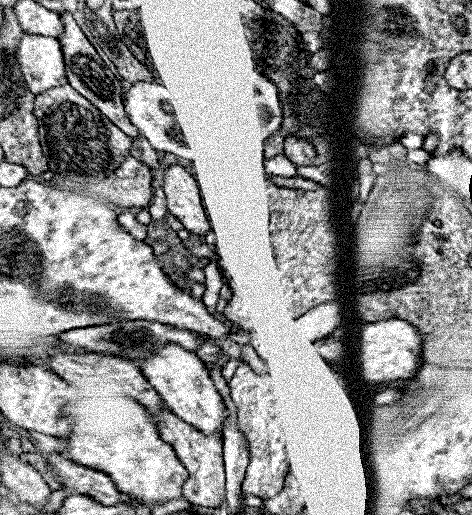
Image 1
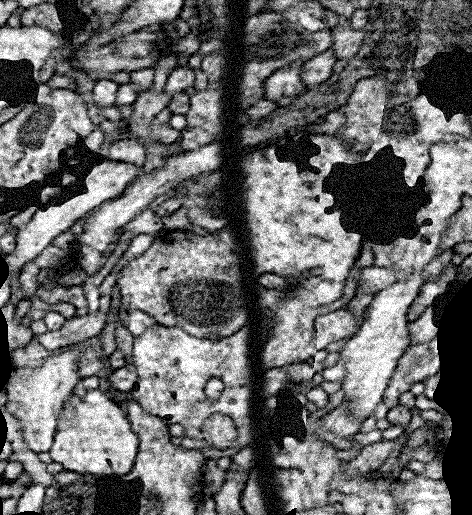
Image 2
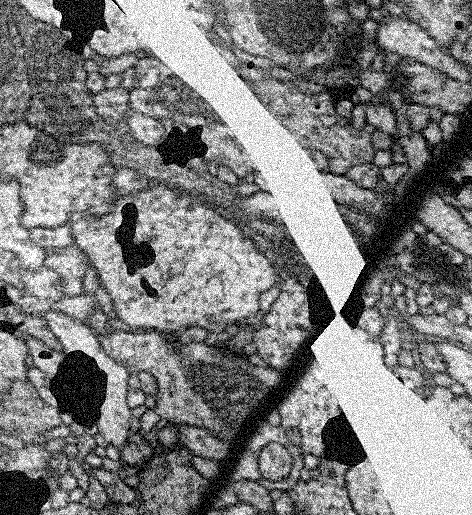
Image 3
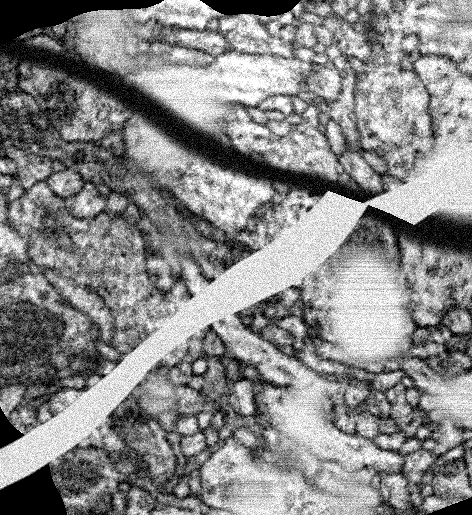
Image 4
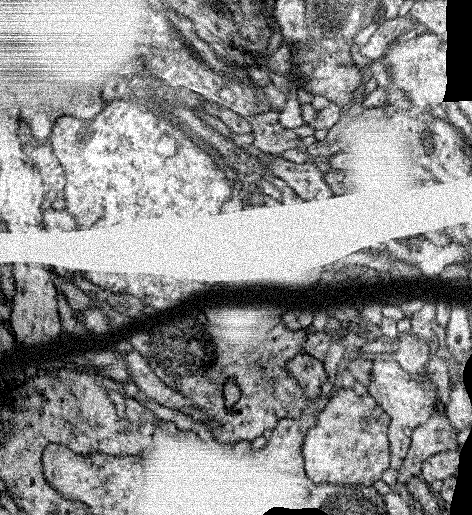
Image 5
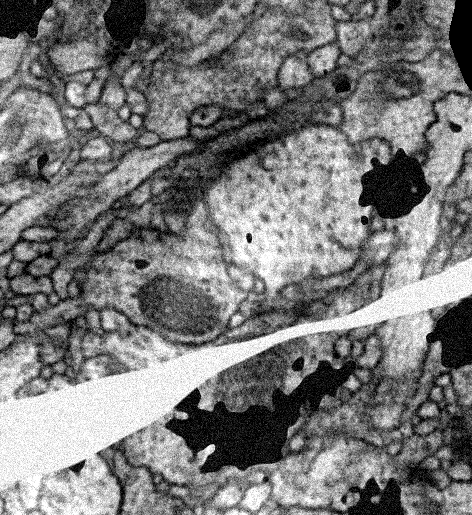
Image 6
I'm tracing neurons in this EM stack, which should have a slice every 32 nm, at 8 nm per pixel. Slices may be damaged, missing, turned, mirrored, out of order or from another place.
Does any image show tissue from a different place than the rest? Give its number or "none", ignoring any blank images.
1

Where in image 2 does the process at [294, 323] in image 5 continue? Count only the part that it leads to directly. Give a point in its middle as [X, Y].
[136, 323]

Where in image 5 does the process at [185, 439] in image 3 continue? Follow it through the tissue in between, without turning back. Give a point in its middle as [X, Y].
[150, 385]

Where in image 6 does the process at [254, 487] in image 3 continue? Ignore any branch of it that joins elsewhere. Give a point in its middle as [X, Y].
[230, 495]

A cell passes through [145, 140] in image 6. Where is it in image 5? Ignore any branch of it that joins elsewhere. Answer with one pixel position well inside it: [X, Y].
[294, 156]

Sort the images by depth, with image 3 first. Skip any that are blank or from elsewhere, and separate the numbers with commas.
3, 2, 4, 6, 5

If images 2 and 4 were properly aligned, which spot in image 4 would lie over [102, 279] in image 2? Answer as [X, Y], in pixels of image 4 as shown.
[372, 374]

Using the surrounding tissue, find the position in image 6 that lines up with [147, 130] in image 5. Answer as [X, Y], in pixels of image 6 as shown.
[291, 150]

